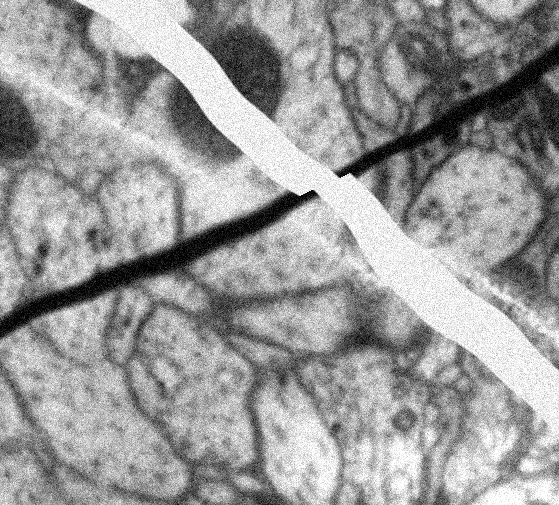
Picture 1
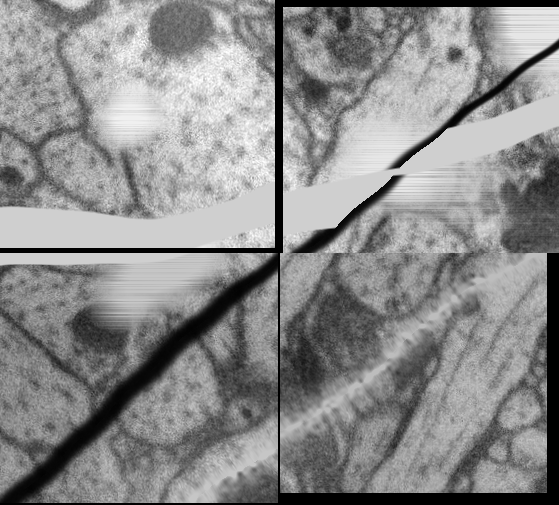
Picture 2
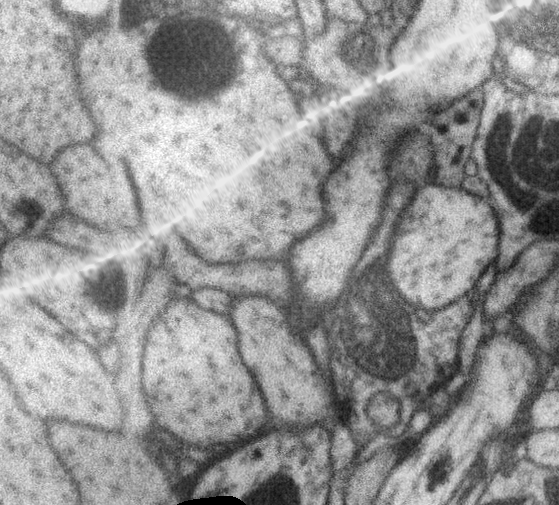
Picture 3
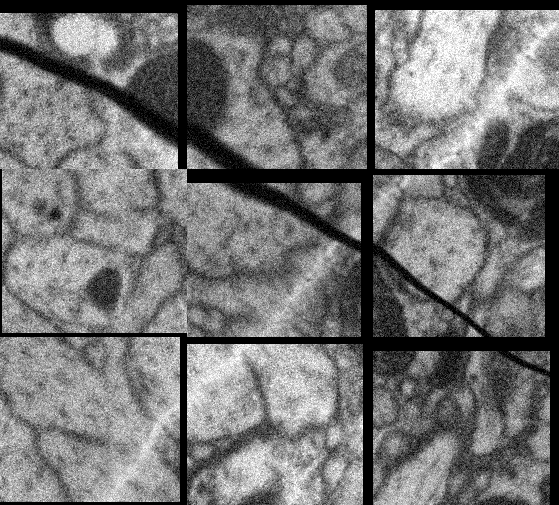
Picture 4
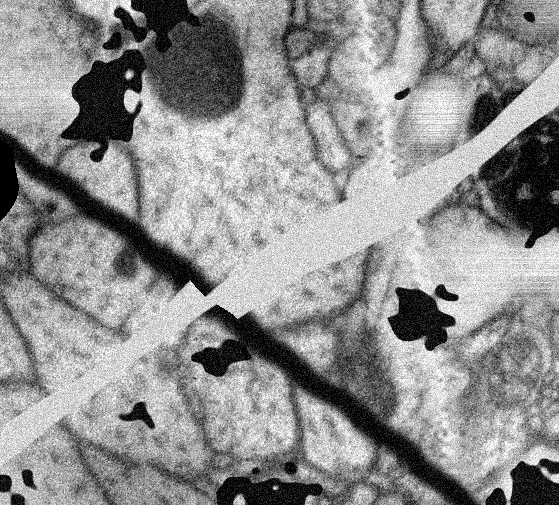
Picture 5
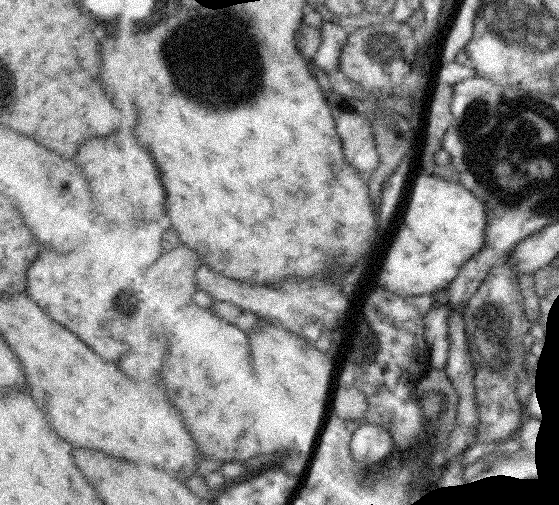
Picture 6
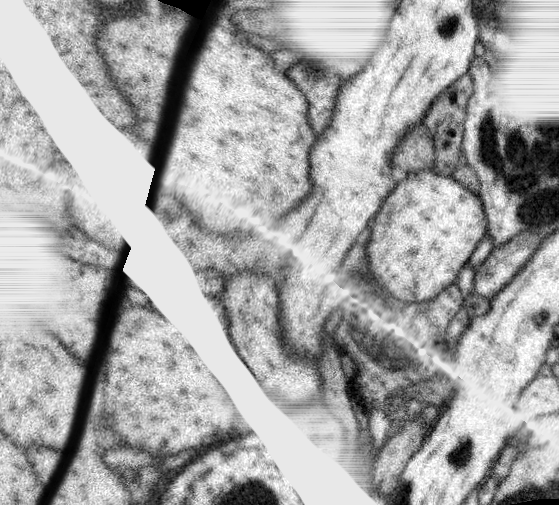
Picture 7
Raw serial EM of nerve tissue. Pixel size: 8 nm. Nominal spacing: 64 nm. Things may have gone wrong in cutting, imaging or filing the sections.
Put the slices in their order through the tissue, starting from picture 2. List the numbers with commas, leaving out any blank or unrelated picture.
2, 7, 3, 4, 6, 5, 1

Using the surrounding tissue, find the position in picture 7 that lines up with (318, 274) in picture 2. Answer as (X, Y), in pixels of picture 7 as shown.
(340, 260)

